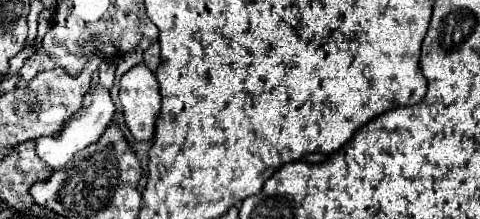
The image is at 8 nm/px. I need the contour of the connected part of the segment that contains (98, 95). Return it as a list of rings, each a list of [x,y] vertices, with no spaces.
[[[92,86],[88,90],[88,94],[84,96],[84,102],[82,102],[82,108],[76,112],[76,116],[72,116],[60,130],[60,134],[56,136],[44,136],[44,138],[36,138],[36,154],[48,164],[52,166],[52,170],[60,170],[66,166],[66,162],[80,150],[88,148],[90,144],[94,144],[102,134],[104,130],[108,128],[108,124],[112,122],[114,118],[114,102],[110,98],[110,92],[102,86]]]

